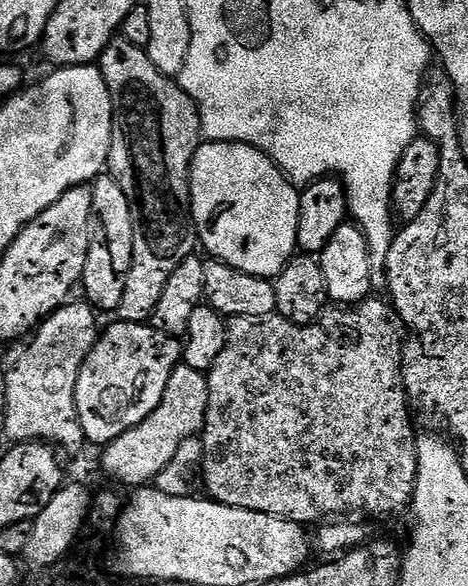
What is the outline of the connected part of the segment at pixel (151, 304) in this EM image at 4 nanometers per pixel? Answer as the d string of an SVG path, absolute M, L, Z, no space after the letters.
M120 36L112 38L107 48L103 48L100 66L100 81L107 84L113 101L113 139L107 170L127 195L135 228L131 272L127 272L127 288L123 288L123 300L115 314L122 322L148 323L159 304L159 296L163 296L163 288L167 288L167 280L171 280L171 272L175 272L185 258L194 257L196 250L193 249L199 246L189 195L189 169L203 141L201 117L191 96L183 92L180 81L168 78L151 64L146 47L131 44L131 40Z

